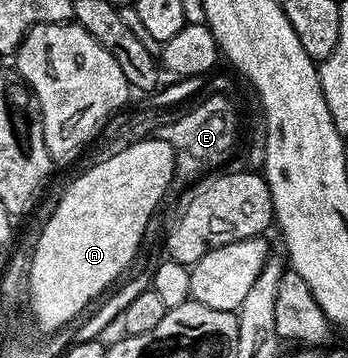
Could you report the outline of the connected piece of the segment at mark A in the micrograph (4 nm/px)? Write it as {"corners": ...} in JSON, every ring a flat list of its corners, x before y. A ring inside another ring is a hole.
{"corners":[[147,139,137,141,129,145,120,155,112,155,112,159,104,159,96,163,91,169,82,169,79,177,67,184,66,190,62,193,60,203,56,211,52,211,52,219,48,219,41,226,38,234,38,242,32,255,32,267,30,268,30,295,28,298,28,313,34,316,34,321,42,329,58,329,61,325,66,325,93,297,98,297,126,268,130,265,130,260,138,253,138,248,142,245,142,236,146,233,146,228,150,225,150,216,158,209,158,204,162,201,162,196,170,189,170,184,175,184,176,174,174,171,174,148,166,141,157,139]]}

